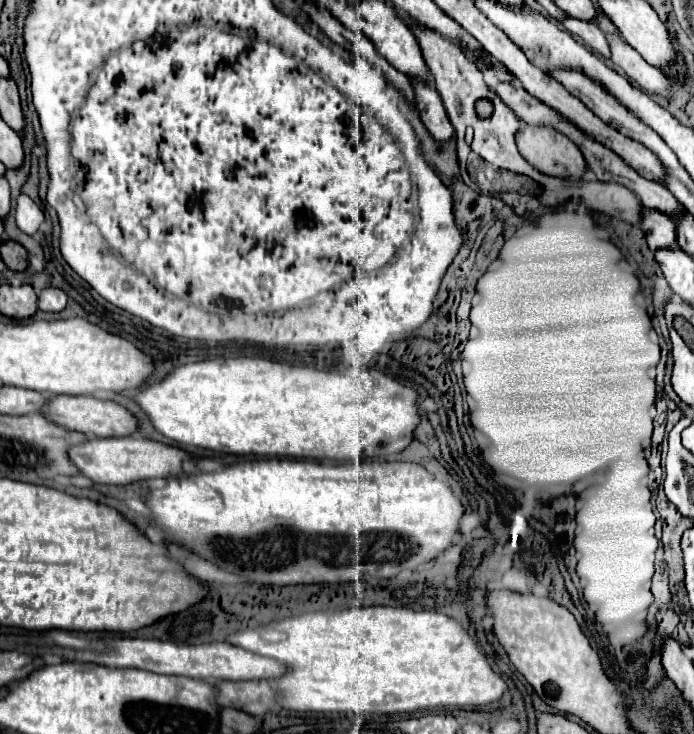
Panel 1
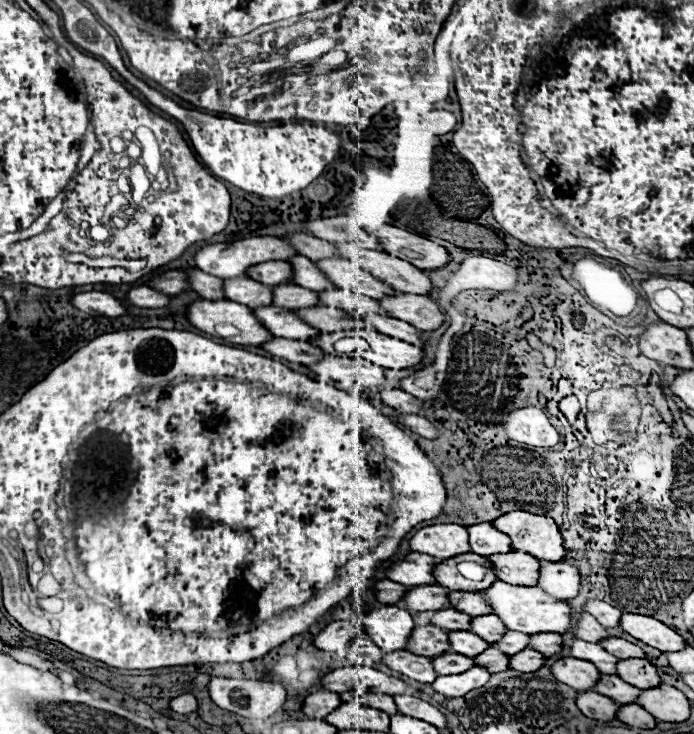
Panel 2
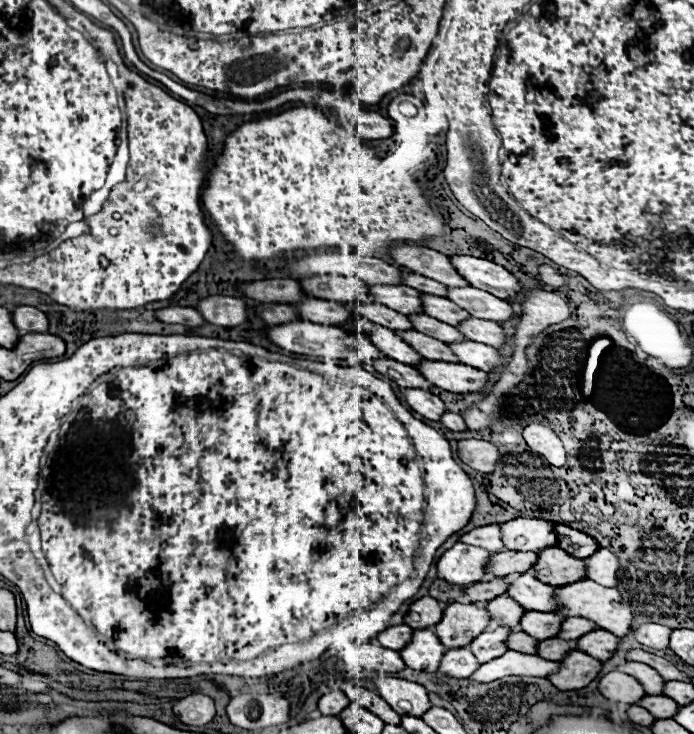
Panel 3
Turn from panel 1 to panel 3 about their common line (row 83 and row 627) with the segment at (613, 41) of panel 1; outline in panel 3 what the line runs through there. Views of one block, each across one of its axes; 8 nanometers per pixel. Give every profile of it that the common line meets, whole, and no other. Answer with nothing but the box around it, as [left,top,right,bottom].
[634,622,668,650]

